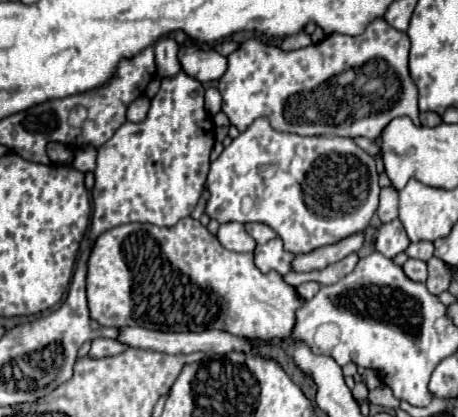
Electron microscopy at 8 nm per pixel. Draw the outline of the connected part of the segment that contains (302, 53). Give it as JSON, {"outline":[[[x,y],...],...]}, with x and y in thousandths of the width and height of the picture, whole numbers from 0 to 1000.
{"outline":[[[819,46],[806,65],[779,84],[718,84],[692,108],[675,108],[648,122],[614,122],[600,108],[570,103],[566,94],[539,94],[526,113],[496,137],[500,161],[478,189],[478,223],[487,233],[487,271],[504,300],[535,314],[557,285],[583,281],[592,305],[605,314],[631,314],[648,324],[727,324],[727,329],[801,329],[823,338],[841,295],[862,281],[893,281],[906,300],[915,295],[910,261],[910,209],[889,165],[893,89],[841,55]]]}

